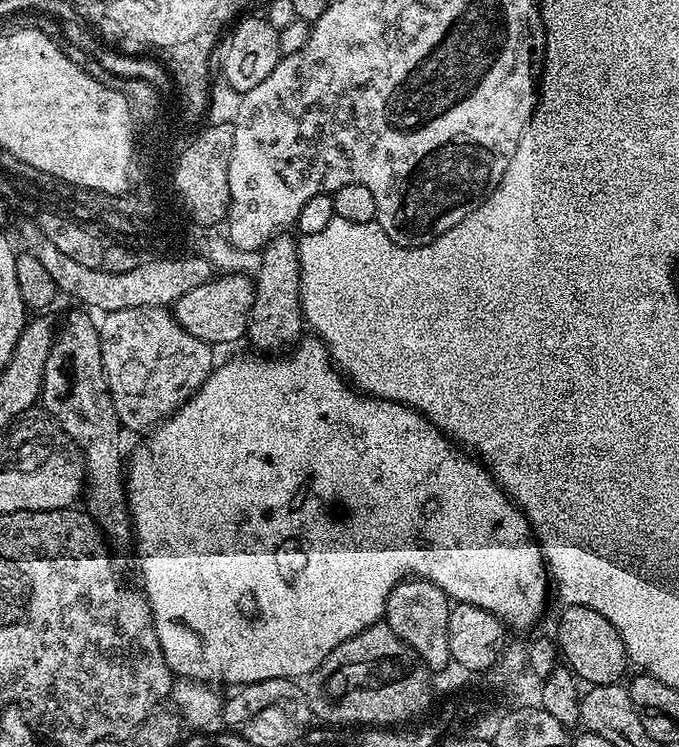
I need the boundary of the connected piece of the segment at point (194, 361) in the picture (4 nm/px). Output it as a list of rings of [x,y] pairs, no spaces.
[[[167,307],[114,310],[98,327],[109,394],[127,431],[143,433],[168,419],[213,370],[213,345],[192,336]]]

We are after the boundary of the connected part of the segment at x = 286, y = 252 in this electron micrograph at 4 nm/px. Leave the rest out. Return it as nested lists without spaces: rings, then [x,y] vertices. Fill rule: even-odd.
[[[292,234],[275,236],[269,244],[264,245],[259,253],[260,273],[254,276],[254,291],[252,293],[252,312],[248,316],[247,339],[253,340],[260,348],[284,348],[295,345],[301,339],[300,327],[305,327],[306,321],[300,310],[300,246]]]

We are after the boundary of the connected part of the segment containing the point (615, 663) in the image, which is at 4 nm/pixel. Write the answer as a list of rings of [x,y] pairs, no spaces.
[[[569,604],[563,609],[556,624],[554,639],[558,645],[563,663],[572,669],[572,675],[585,685],[618,684],[625,679],[624,671],[630,668],[628,651],[618,634],[618,630],[598,610],[586,606]]]

